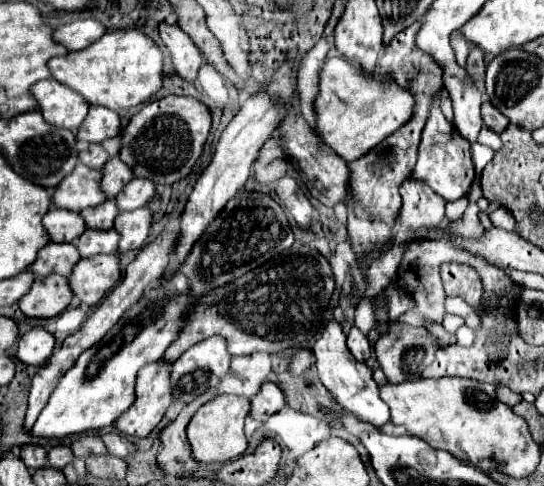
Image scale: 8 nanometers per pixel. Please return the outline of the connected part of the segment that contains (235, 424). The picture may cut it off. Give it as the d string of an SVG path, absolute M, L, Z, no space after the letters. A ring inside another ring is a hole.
M221 393L215 399L207 401L203 407L199 407L199 411L191 417L187 425L187 439L193 457L205 463L229 463L237 459L247 449L247 439L243 433L243 421L247 413L249 413L249 399L227 393Z

